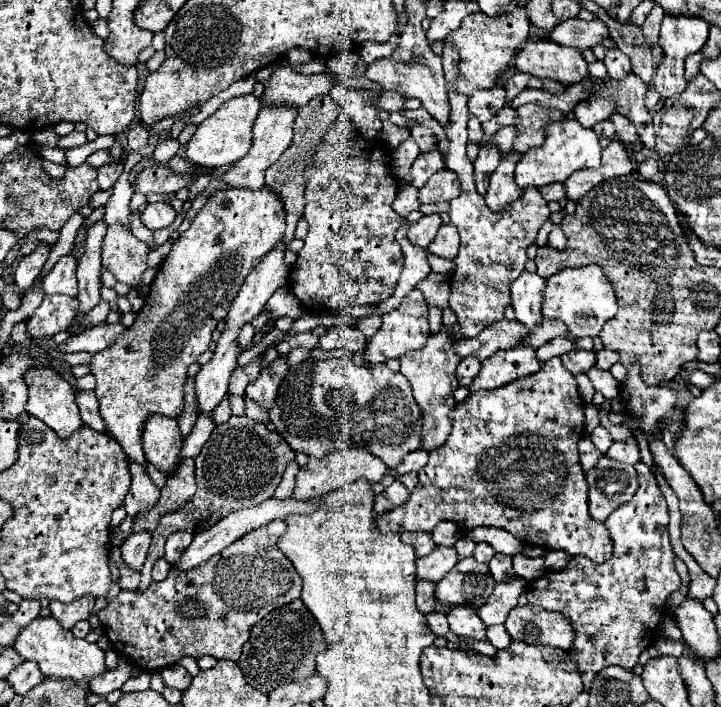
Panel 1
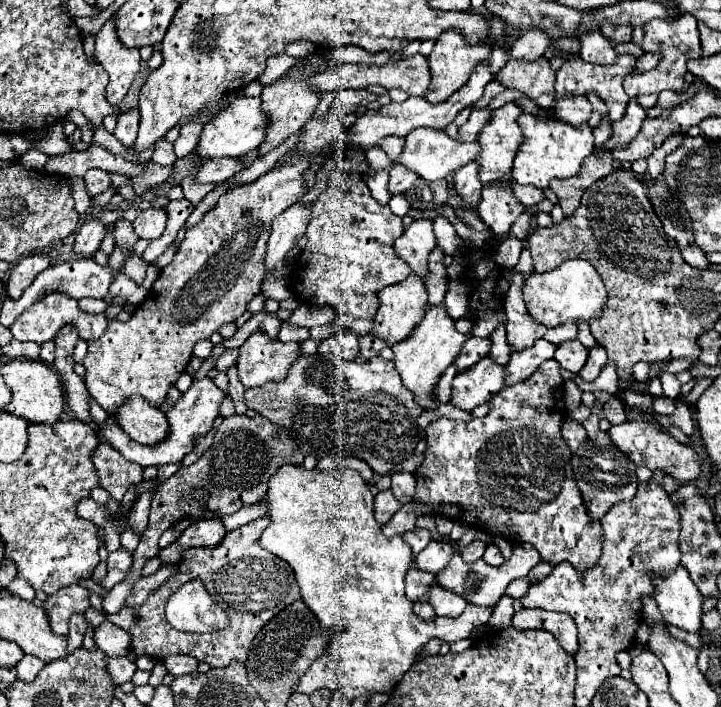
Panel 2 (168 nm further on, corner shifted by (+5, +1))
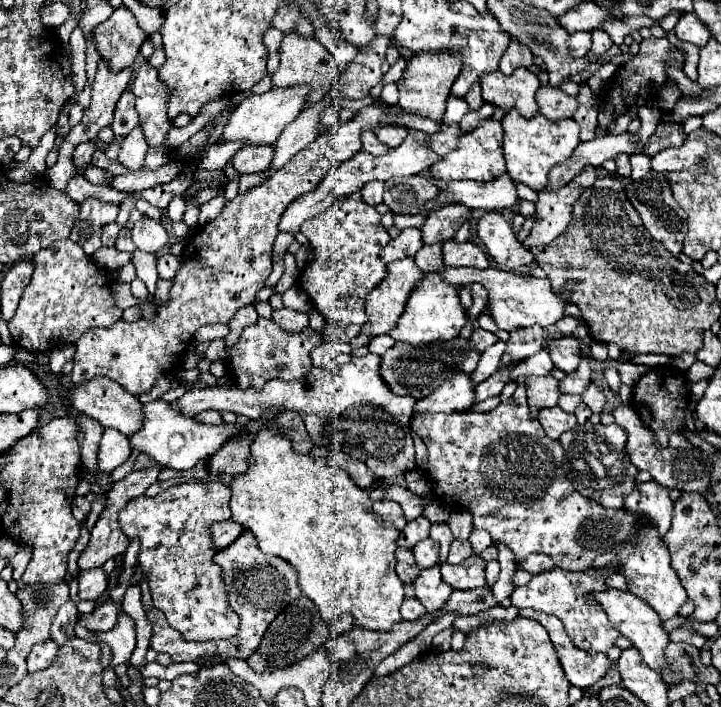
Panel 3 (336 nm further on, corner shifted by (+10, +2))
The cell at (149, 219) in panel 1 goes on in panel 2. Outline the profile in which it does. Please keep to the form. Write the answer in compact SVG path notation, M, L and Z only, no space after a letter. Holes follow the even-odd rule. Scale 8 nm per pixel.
M147 209L147 211L139 213L133 227L135 227L135 233L139 239L153 241L163 235L165 223L167 223L167 213L163 209Z

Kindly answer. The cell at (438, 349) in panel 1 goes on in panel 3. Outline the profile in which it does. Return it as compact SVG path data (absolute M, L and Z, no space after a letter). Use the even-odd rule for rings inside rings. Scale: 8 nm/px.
M428 274L420 286L410 294L404 314L400 316L396 328L390 332L394 342L406 342L410 346L422 346L438 340L452 340L460 334L466 324L466 312L458 300L458 288L446 284L438 274Z

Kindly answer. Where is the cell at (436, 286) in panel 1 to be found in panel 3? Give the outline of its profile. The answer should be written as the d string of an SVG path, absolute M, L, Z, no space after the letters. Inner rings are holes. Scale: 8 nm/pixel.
M406 228L400 232L398 238L394 238L384 250L382 250L382 262L390 264L398 258L416 256L416 252L422 248L422 232L420 228Z

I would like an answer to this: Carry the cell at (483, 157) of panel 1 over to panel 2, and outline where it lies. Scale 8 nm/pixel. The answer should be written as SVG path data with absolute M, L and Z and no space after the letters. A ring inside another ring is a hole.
M467 163L467 167L461 167L453 175L453 187L455 187L457 195L463 199L467 209L477 209L477 205L481 201L483 183L479 181L477 173L479 173L479 165Z

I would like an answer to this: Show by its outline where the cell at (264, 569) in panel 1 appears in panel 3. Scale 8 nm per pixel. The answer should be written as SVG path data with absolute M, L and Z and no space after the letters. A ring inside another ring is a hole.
M244 530L238 536L238 542L232 542L230 546L218 550L214 554L214 564L222 568L222 580L226 586L226 596L228 604L240 618L240 628L234 638L228 640L218 640L218 642L186 642L178 630L170 628L166 622L166 616L158 608L148 608L146 618L152 626L152 638L150 638L150 648L156 652L166 652L172 656L174 662L200 662L204 660L204 666L212 664L224 664L226 658L250 658L254 650L258 648L262 634L266 632L268 624L292 602L300 596L298 588L298 578L294 568L284 562L282 558L276 556L266 556L256 548L254 536Z

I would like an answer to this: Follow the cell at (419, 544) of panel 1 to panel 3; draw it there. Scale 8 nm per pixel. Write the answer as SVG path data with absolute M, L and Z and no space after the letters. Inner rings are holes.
M424 516L408 522L406 528L400 532L398 546L400 546L400 548L408 548L408 550L414 548L420 540L424 540L424 538L428 536L428 530L430 530L430 522L428 522Z

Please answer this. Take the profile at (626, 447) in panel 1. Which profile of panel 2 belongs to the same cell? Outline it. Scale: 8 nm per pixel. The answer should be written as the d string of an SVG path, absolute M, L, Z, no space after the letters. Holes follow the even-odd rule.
M631 419L625 421L621 425L613 425L609 429L609 435L613 439L613 443L637 465L645 465L649 469L657 469L671 475L679 485L685 483L693 483L699 479L701 475L701 459L699 455L693 451L693 447L689 445L681 445L677 443L669 433L665 433L661 427L657 429L653 423L649 421L641 421L641 419Z

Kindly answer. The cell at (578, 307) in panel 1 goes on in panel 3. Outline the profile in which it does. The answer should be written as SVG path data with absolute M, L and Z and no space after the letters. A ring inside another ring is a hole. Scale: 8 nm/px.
M444 266L442 270L438 270L438 274L442 276L442 280L450 282L450 284L472 284L472 282L480 282L490 296L490 312L492 318L496 320L500 330L514 330L520 326L534 326L540 324L542 328L554 326L560 318L564 318L564 310L570 304L568 296L572 294L574 286L578 282L570 280L566 282L566 290L564 292L552 292L550 280L548 278L532 278L532 276L522 276L516 272L506 272L500 268L486 268L486 270L476 270L476 268L452 268L452 266Z

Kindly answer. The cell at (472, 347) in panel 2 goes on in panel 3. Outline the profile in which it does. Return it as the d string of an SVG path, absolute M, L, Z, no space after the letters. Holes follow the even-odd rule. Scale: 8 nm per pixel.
M474 328L472 330L472 336L470 336L470 344L478 350L478 352L484 352L488 346L492 346L494 342L498 342L498 338L492 334L492 332L486 332L482 328Z

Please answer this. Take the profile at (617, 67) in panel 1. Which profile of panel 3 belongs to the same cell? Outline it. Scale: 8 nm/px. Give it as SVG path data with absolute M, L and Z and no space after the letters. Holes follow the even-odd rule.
M582 32L570 34L570 54L574 54L574 58L586 56L590 46L592 46L592 34L582 34Z

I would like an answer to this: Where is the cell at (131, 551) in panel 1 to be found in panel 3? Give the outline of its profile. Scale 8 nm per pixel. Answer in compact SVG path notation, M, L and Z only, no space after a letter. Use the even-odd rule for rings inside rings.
M92 568L92 570L84 570L80 574L80 600L96 600L104 594L106 586L108 586L108 576L102 568Z

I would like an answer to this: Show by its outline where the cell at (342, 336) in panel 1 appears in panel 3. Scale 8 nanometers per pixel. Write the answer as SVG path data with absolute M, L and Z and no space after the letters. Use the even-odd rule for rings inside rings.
M330 340L322 342L310 352L312 364L314 366L326 366L326 368L336 368L352 360L352 348L344 340Z

